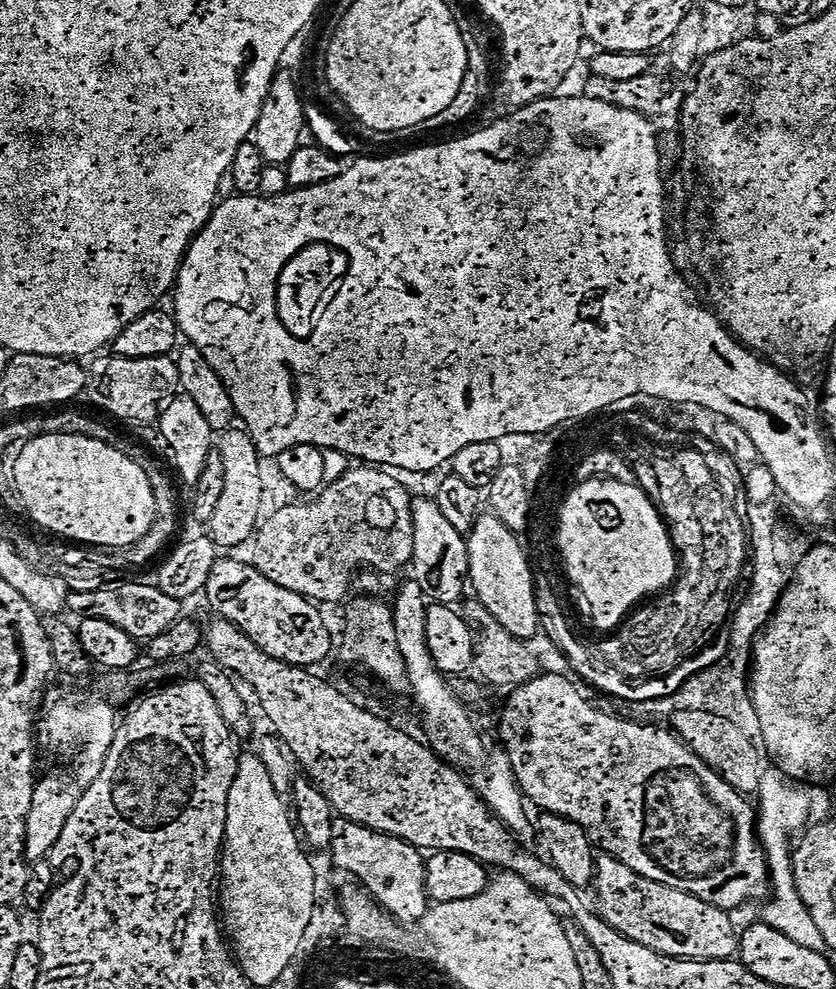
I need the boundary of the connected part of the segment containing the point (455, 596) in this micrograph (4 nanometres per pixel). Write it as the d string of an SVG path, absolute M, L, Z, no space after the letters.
M415 495L411 506L412 522L414 528L414 554L410 565L413 581L417 582L424 592L427 601L435 604L452 606L459 603L466 592L468 582L469 554L468 543L465 535L462 535L456 528L451 526L448 519L442 515L439 504L433 497Z

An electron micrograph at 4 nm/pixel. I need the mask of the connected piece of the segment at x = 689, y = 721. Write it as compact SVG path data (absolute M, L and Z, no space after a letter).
M676 711L672 712L671 729L685 744L685 747L695 754L695 757L707 767L728 773L728 781L732 788L741 795L752 796L758 791L758 780L761 773L754 772L754 759L757 755L752 744L740 734L730 720L725 720L714 714L704 712Z

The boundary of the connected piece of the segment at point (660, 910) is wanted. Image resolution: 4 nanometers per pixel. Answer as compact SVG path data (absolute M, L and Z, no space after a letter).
M601 855L596 860L596 900L599 915L614 930L620 932L626 939L649 947L662 956L670 959L692 960L698 963L714 963L719 960L731 961L740 951L740 936L733 917L723 912L718 906L710 906L710 902L702 902L702 898L694 898L694 894L674 890L670 886L662 886L658 882L650 882L650 878L642 878L634 874L628 866L613 859L612 856Z

